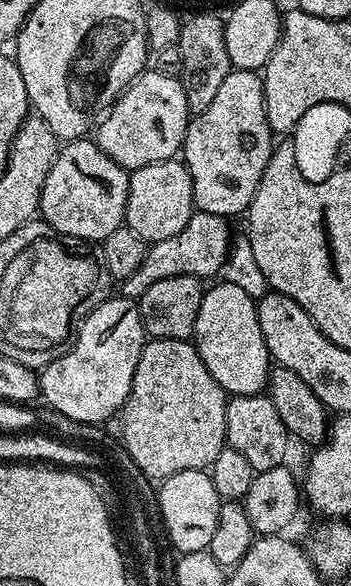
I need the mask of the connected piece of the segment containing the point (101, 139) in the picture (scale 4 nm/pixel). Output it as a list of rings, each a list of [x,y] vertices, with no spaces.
[[[145,69],[99,120],[94,141],[115,163],[135,169],[173,158],[183,148],[189,122],[183,82],[175,75]]]

